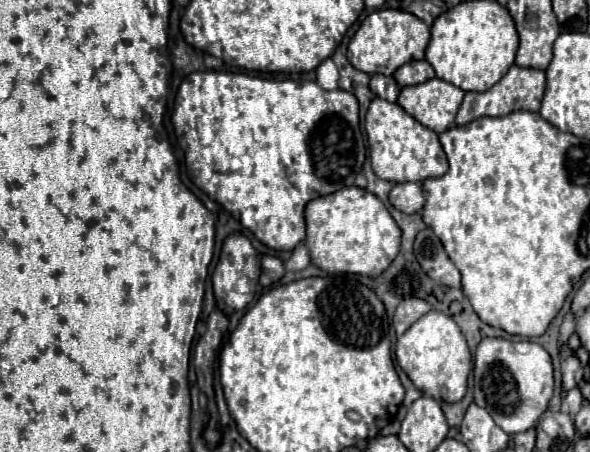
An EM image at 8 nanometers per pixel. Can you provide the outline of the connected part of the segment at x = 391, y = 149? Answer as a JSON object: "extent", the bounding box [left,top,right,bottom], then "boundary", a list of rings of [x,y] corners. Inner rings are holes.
{"extent":[366,98,448,182],"boundary":[[[374,98],[366,112],[366,134],[370,146],[370,160],[374,174],[388,182],[424,182],[428,178],[438,178],[448,170],[446,154],[438,142],[438,134],[424,128],[410,114],[406,114],[398,104]]]}

